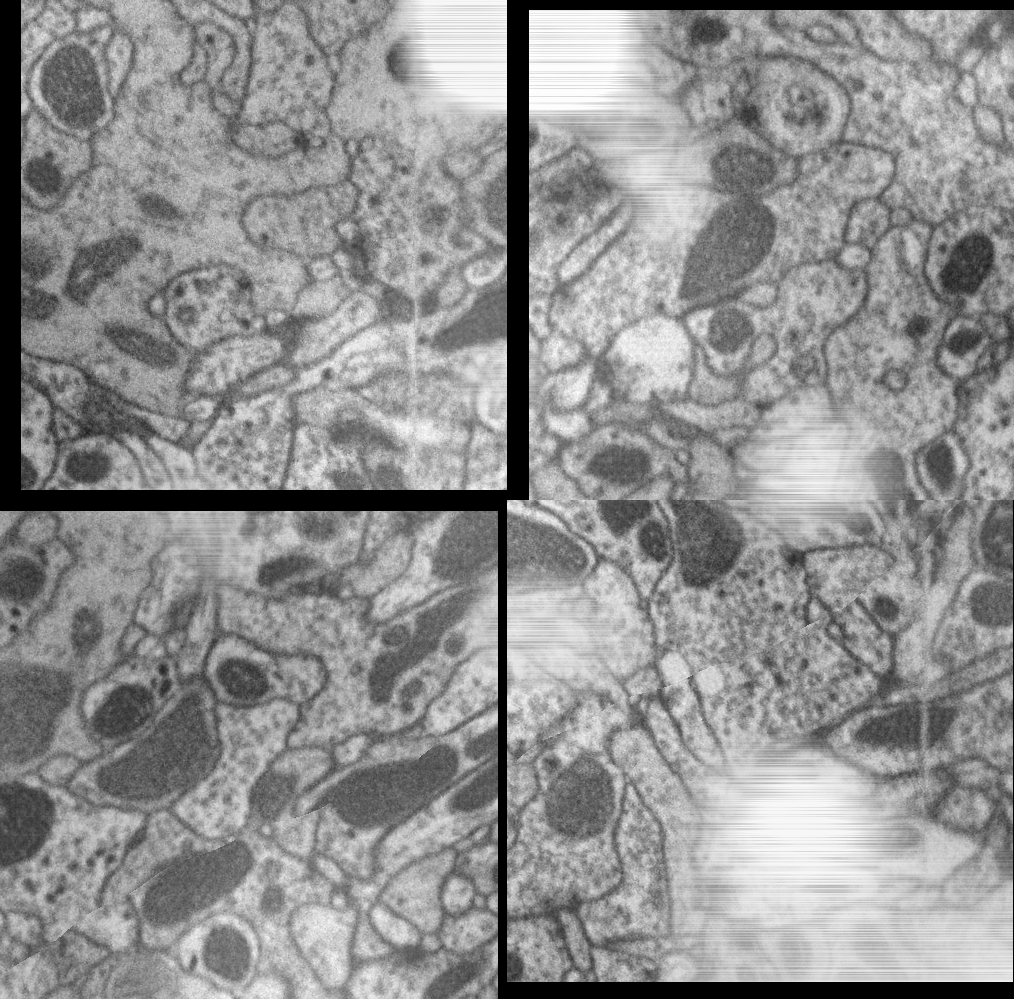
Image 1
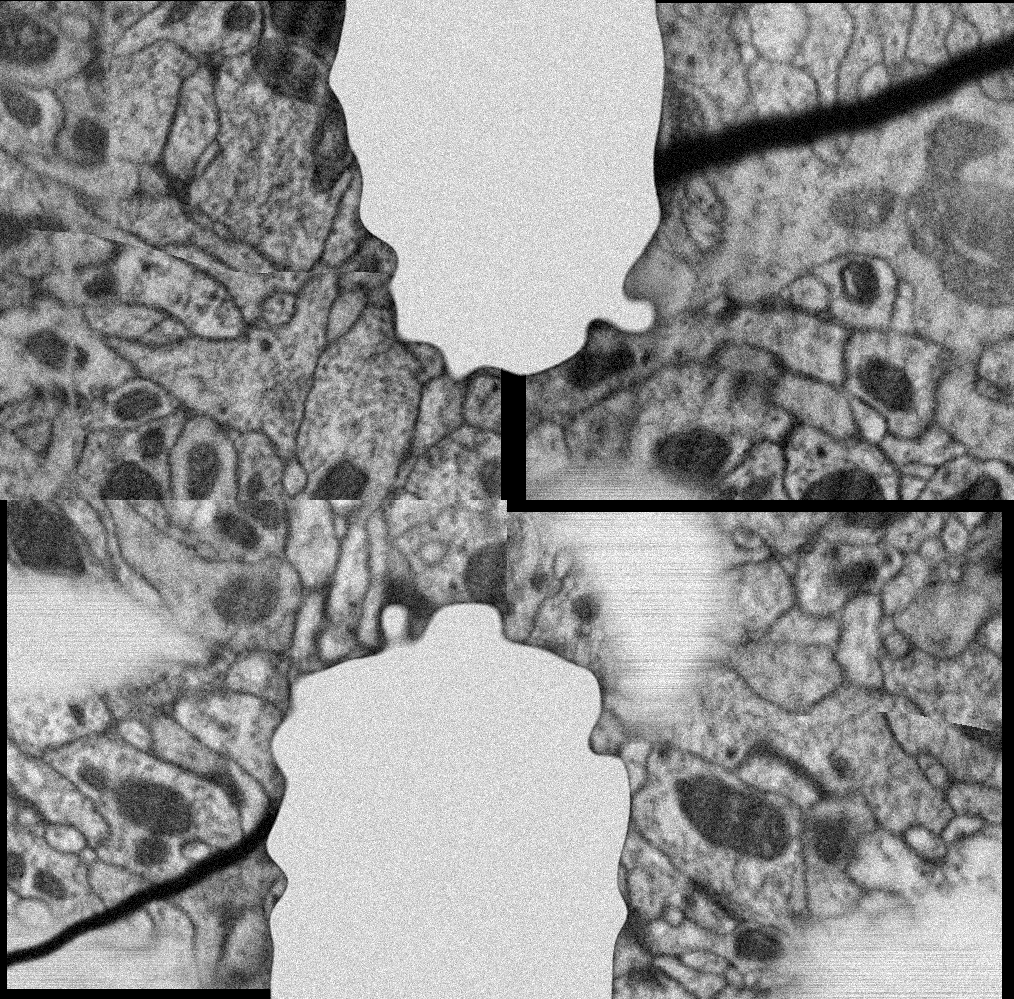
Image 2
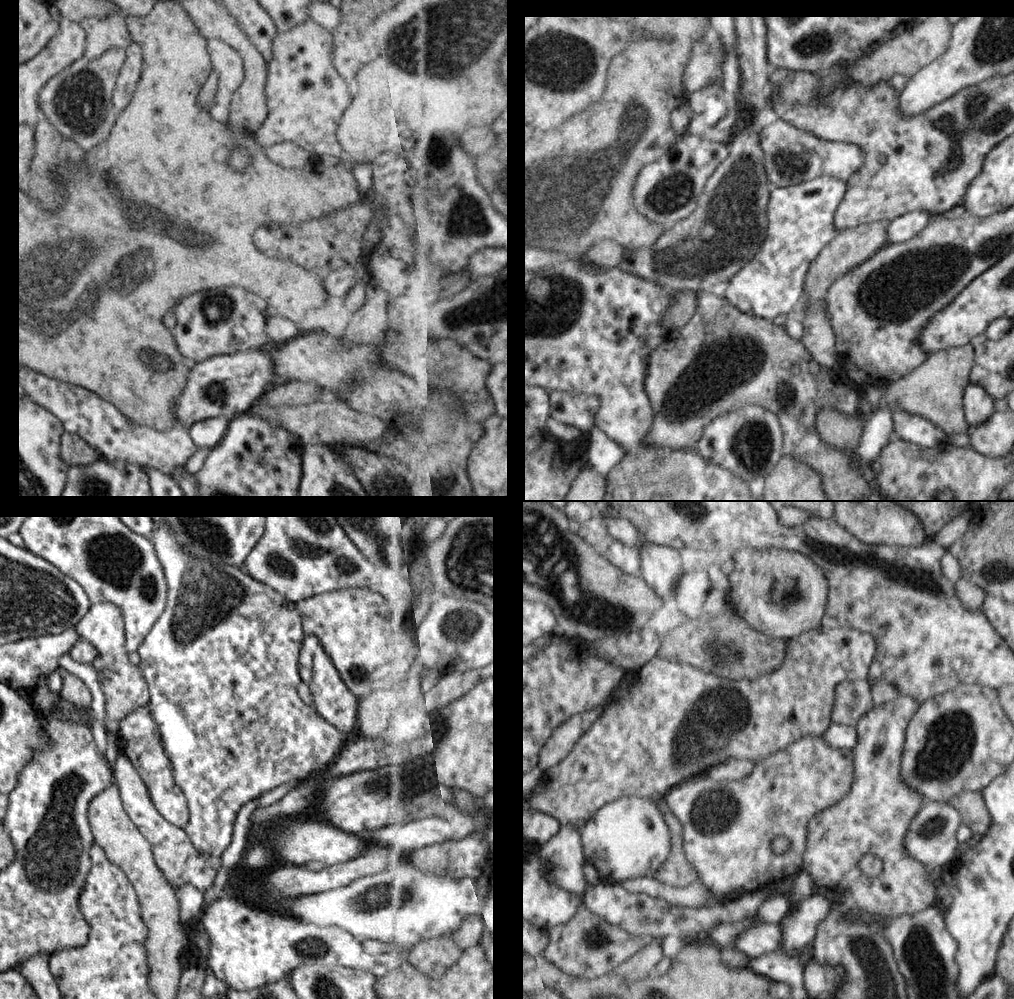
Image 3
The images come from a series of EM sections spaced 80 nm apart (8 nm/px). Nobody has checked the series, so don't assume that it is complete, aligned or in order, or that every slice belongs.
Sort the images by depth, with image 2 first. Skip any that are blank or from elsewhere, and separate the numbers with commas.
2, 3, 1

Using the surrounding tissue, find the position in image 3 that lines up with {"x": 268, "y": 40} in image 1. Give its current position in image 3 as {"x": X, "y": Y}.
{"x": 281, "y": 57}

